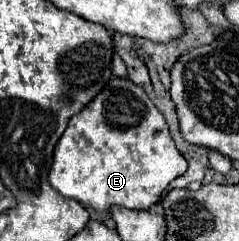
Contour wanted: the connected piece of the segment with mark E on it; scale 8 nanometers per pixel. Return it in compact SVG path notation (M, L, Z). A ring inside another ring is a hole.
M112 78L106 88L68 122L66 132L54 148L54 158L48 174L48 182L62 196L78 200L80 204L92 206L94 210L108 212L112 206L148 210L152 204L162 200L168 184L186 172L188 162L176 150L168 124L160 110L150 102L146 92L126 78Z

